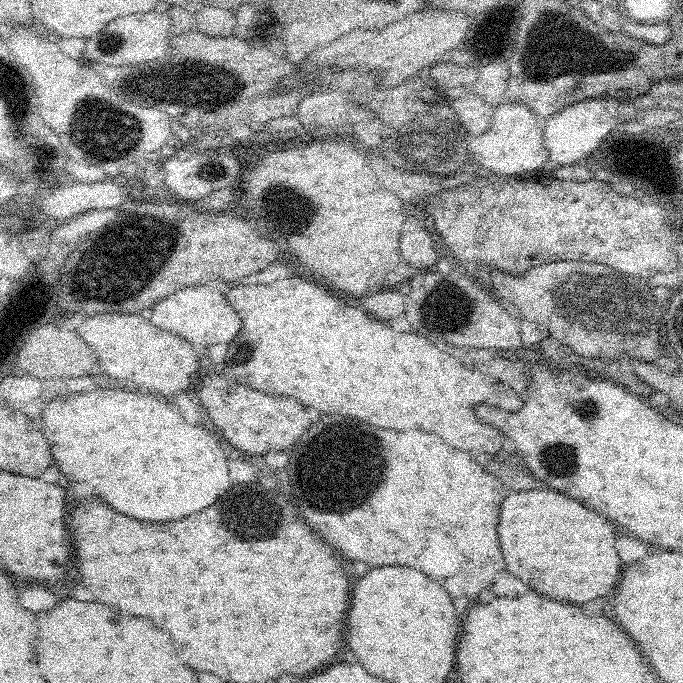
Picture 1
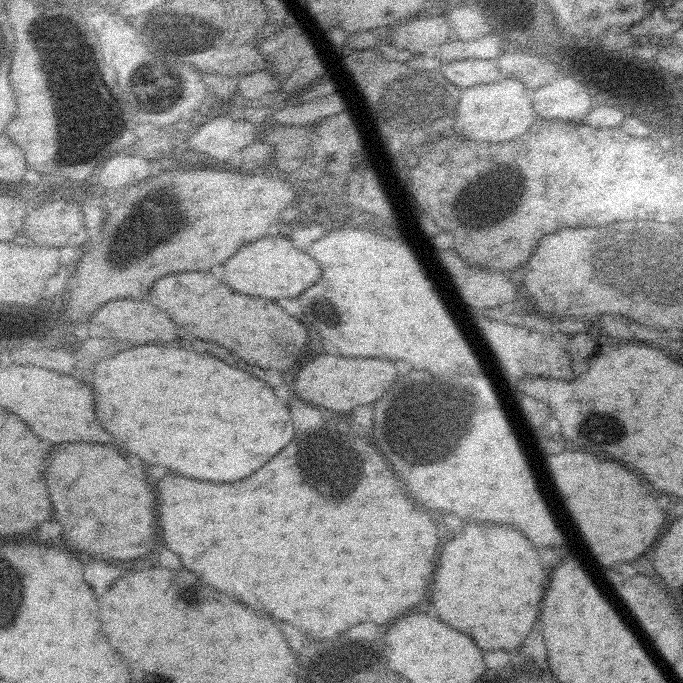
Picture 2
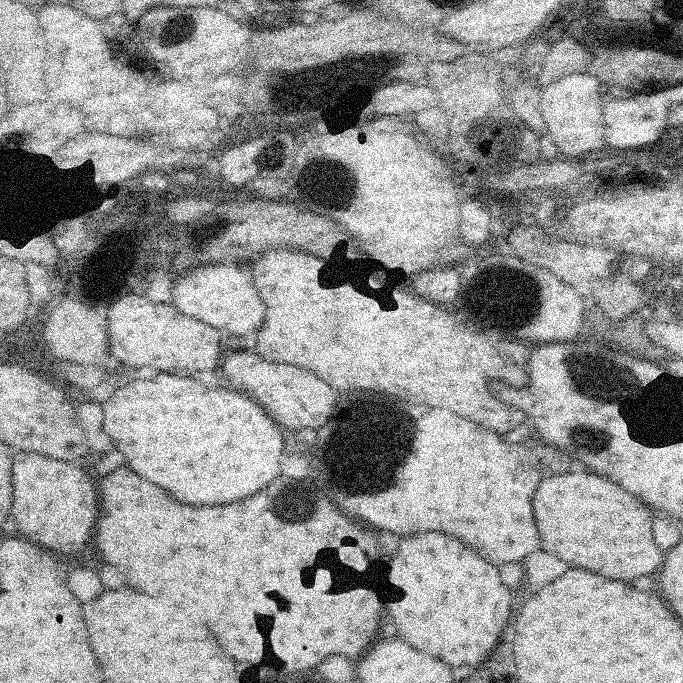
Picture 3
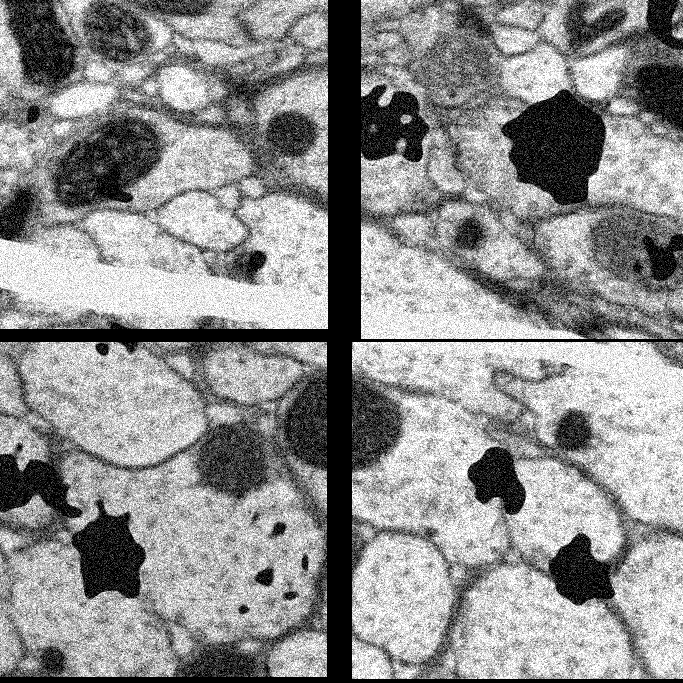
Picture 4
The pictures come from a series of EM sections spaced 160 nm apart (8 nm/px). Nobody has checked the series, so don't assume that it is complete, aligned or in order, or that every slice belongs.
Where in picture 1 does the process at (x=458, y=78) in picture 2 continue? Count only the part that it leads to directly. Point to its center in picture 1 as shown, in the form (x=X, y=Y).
(x=474, y=111)

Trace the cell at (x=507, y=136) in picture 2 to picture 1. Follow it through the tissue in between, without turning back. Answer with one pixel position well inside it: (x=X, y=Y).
(x=515, y=145)

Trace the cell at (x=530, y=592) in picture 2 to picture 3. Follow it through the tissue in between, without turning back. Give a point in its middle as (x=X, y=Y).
(x=449, y=603)

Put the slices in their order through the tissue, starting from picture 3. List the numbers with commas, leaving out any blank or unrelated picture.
3, 1, 4, 2

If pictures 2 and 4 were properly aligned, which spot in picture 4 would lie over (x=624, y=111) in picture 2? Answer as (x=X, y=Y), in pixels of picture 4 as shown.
(x=642, y=103)

